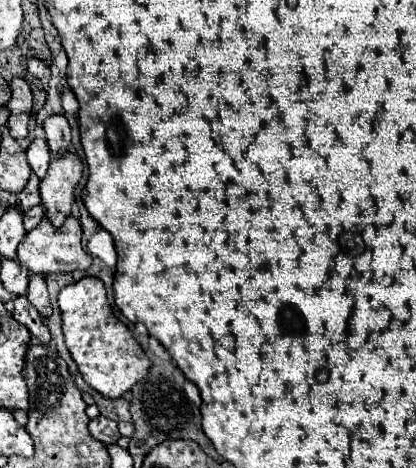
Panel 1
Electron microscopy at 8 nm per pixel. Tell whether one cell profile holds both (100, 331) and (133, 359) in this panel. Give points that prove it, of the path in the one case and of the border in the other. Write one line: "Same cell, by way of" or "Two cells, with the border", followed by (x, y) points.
Same cell, by way of (121, 342)

